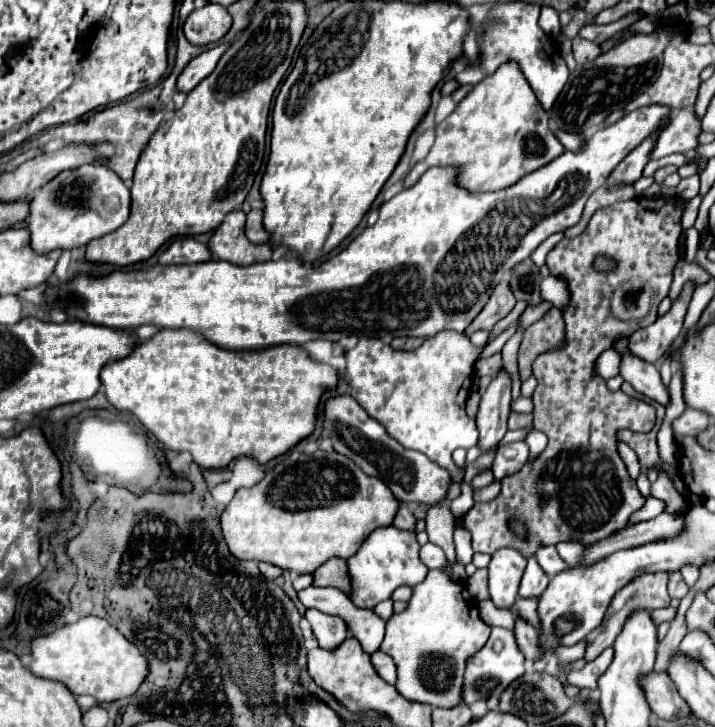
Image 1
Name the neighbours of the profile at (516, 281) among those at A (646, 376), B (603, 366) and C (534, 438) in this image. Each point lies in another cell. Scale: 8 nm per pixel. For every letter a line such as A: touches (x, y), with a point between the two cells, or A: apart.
A: apart
B: apart
C: apart

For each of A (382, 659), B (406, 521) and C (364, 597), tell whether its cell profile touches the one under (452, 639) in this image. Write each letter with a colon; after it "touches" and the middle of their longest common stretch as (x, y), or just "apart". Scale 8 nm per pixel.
A: touches (393, 661)
B: apart
C: touches (421, 580)

